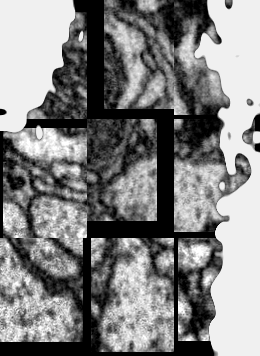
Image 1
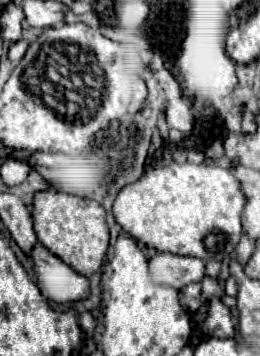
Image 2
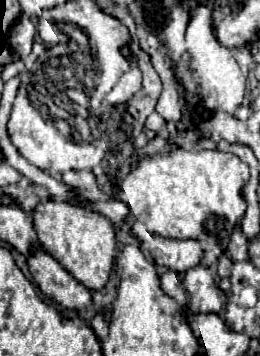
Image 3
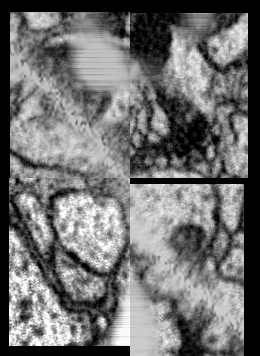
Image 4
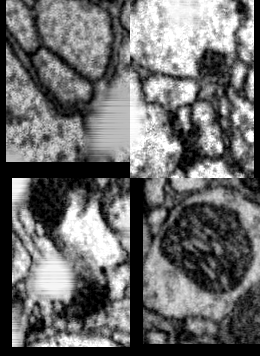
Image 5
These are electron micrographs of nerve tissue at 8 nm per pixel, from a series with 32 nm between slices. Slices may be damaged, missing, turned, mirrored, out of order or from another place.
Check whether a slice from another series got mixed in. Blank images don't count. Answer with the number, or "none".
none

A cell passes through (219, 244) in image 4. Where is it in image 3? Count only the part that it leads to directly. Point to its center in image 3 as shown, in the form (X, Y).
(238, 250)

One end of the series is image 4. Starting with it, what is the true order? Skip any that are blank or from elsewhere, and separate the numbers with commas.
4, 2, 5, 1, 3

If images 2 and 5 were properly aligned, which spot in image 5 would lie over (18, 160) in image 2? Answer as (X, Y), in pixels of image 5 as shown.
(160, 326)

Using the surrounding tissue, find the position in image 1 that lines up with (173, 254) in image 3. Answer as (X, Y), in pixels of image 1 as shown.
(186, 255)

